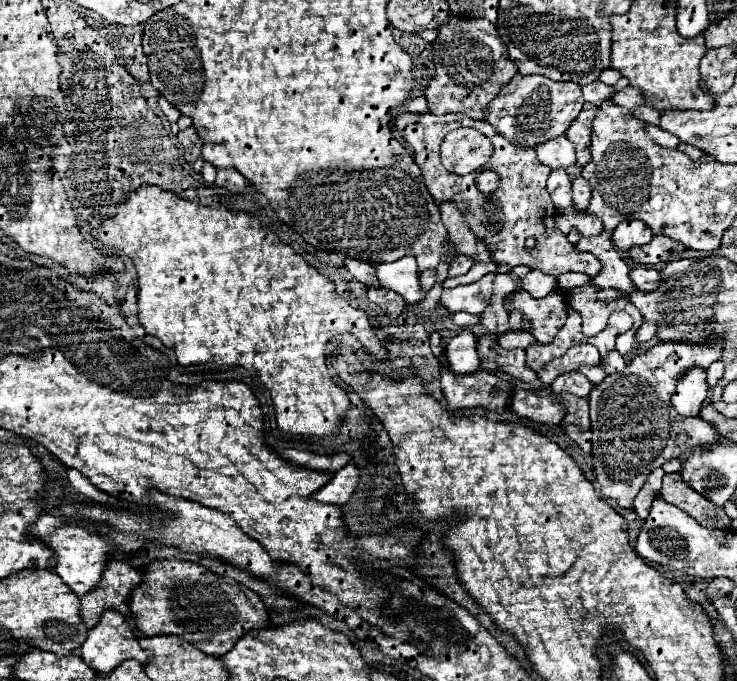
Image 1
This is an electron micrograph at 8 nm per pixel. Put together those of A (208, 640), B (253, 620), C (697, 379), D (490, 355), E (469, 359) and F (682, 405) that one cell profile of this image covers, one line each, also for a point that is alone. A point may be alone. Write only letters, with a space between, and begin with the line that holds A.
A B
C F
D
E

